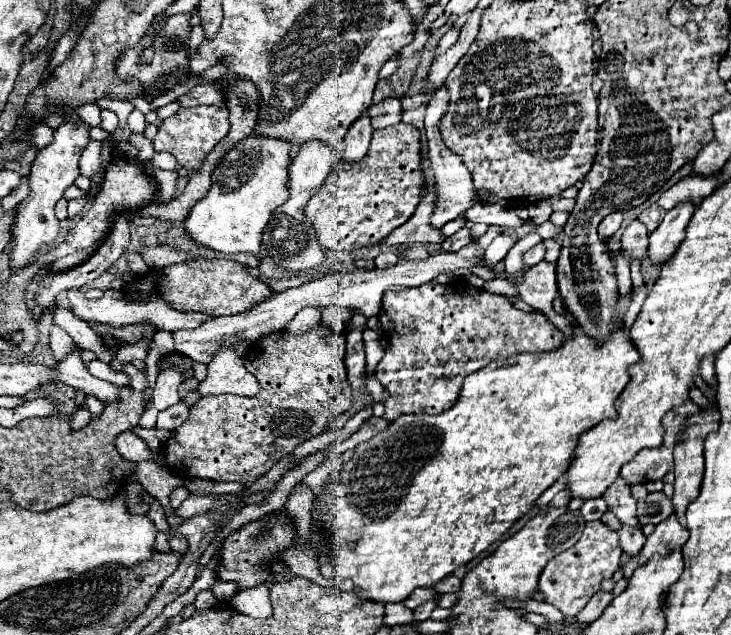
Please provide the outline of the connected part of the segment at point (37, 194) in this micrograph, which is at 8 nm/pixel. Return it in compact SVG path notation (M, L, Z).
M64 122L62 126L58 126L54 130L52 144L38 150L38 154L36 154L36 158L32 162L30 174L28 174L30 194L14 210L16 218L14 218L14 224L12 224L12 252L10 252L12 270L18 270L18 268L24 268L24 266L32 264L34 256L42 248L56 242L56 236L60 232L60 222L54 216L54 206L64 196L64 190L68 186L72 186L76 176L80 174L78 158L80 158L82 150L86 148L88 140L90 140L88 128L78 126L74 122Z

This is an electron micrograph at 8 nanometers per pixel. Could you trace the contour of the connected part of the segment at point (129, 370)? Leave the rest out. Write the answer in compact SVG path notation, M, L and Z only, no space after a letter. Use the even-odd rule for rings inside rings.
M127 364L124 366L123 372L125 372L130 377L130 386L134 390L142 392L147 387L146 382L146 369L143 371L137 371L136 367L132 364Z

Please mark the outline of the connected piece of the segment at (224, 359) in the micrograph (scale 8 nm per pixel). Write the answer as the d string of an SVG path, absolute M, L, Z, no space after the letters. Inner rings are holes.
M220 346L208 364L208 376L200 384L200 396L208 394L238 394L256 396L260 382L244 368L242 358L228 346Z

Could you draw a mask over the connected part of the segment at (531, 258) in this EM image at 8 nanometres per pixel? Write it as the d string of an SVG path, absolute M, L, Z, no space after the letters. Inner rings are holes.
M536 244L534 248L530 248L526 254L524 254L524 264L526 266L534 266L536 262L540 262L544 258L544 246L542 244Z

